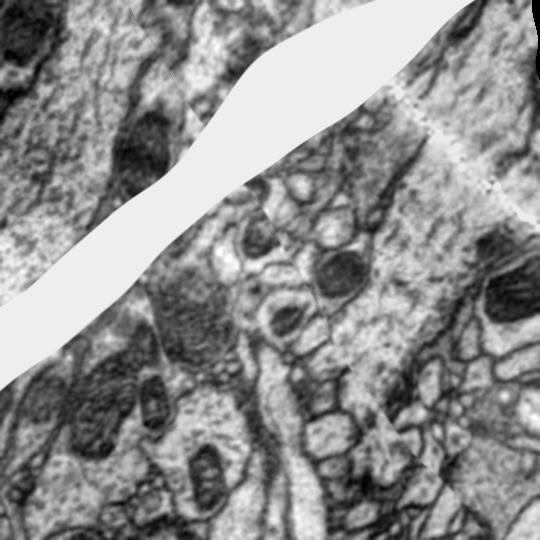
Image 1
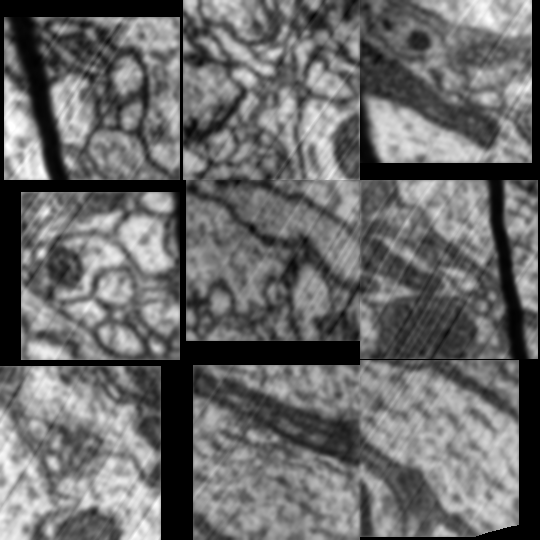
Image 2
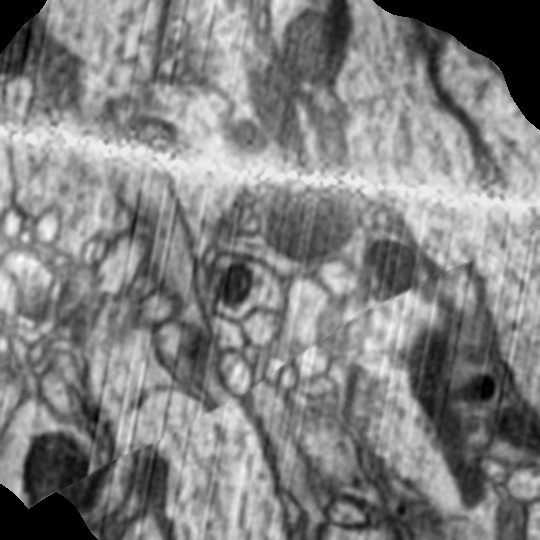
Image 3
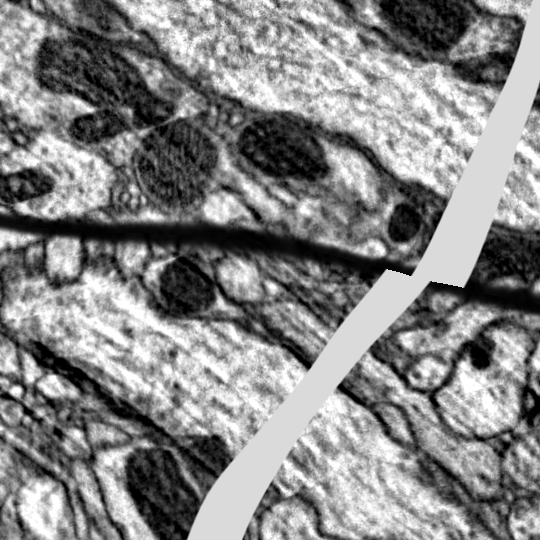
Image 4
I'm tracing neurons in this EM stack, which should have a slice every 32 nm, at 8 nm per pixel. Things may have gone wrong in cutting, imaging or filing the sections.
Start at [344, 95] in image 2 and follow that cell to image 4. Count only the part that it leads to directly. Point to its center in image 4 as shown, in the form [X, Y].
[97, 434]

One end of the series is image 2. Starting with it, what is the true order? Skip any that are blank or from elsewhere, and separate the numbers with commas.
2, 3, 1, 4

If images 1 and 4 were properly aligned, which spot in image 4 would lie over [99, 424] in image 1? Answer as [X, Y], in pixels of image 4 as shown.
[72, 71]

